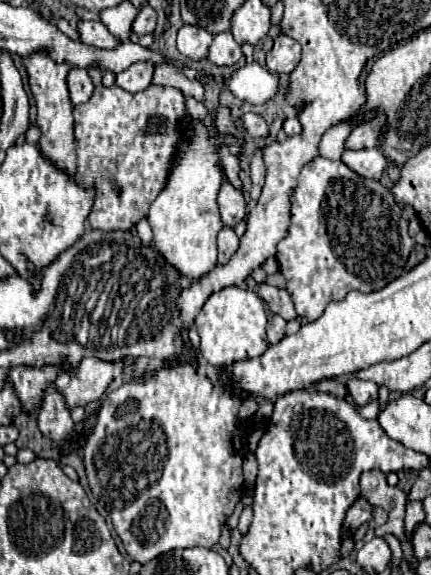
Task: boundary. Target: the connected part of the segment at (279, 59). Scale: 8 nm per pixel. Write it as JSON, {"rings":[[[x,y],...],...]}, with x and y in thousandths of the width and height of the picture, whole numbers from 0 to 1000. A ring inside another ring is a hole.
{"rings":[[[647,59],[633,83],[619,90],[619,118],[633,129],[675,129],[698,104],[698,80],[689,70]]]}

